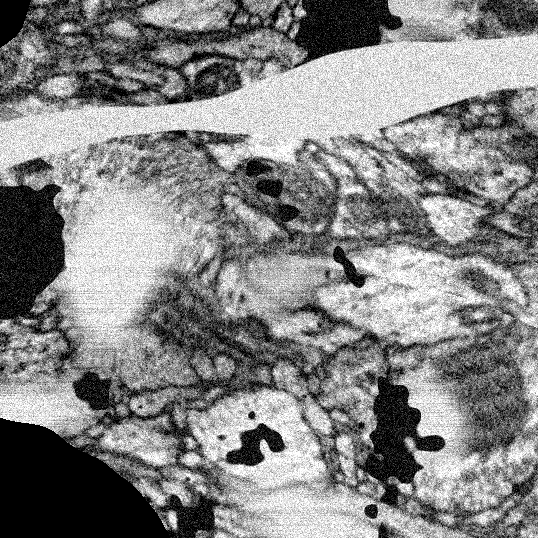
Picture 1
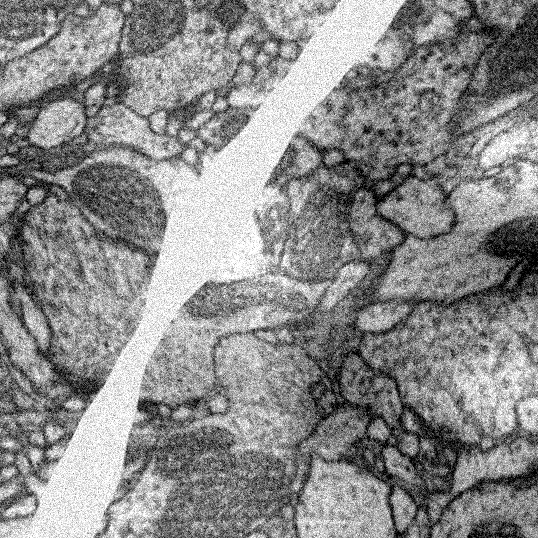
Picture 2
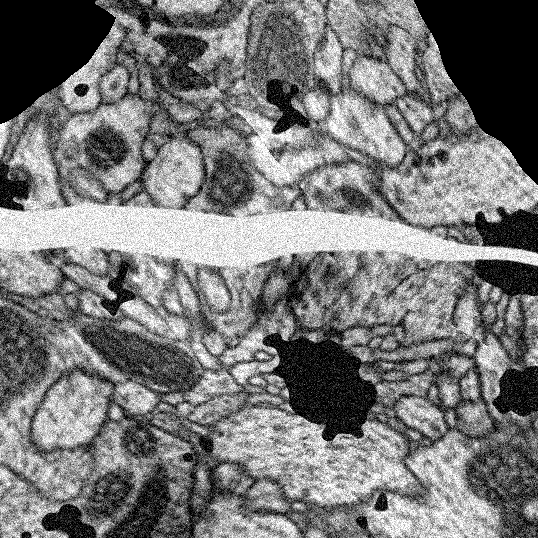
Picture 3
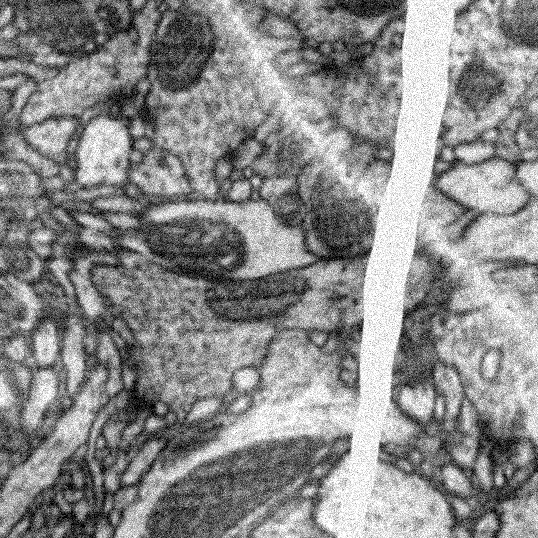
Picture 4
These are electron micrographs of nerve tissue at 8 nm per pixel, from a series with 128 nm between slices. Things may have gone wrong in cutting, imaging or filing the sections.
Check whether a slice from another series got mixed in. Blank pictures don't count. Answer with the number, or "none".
3

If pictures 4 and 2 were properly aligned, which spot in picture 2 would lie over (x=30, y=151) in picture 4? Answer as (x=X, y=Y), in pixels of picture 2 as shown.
(x=0, y=116)

